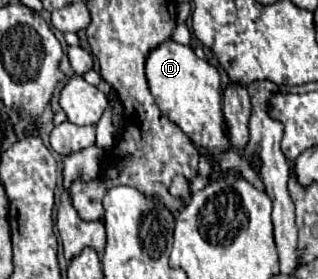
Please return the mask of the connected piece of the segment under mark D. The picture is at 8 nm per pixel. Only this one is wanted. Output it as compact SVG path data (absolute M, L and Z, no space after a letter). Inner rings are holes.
M165 40L153 48L145 62L145 74L151 94L161 108L175 122L195 146L205 146L211 152L229 148L225 138L225 118L221 114L221 92L219 92L219 72L209 62L199 60L189 46Z

